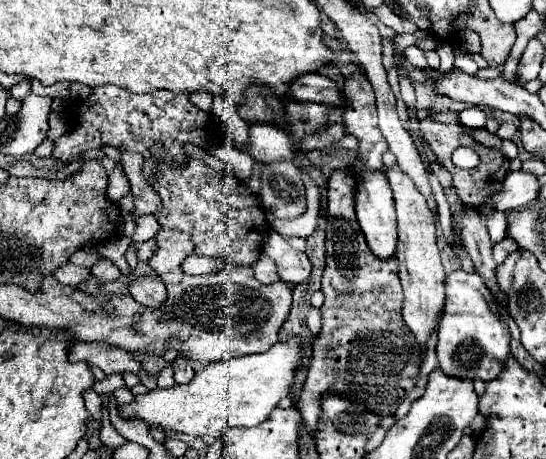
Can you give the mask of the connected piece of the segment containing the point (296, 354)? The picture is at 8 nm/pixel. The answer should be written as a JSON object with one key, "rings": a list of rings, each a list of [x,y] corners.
{"rings":[[[290,335],[264,353],[208,363],[190,383],[174,385],[170,389],[158,387],[146,395],[138,395],[134,403],[120,407],[120,415],[124,419],[142,419],[150,427],[174,429],[198,437],[210,435],[214,439],[220,439],[232,427],[256,427],[268,419],[282,397],[292,393],[296,373],[302,371],[308,361],[306,349],[308,343],[304,337]]]}

